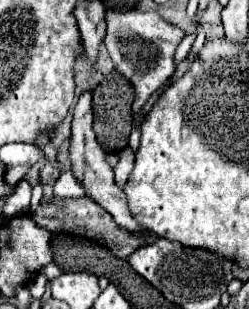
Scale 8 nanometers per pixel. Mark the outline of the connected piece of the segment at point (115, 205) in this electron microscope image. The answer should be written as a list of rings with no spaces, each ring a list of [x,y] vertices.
[[[92,88],[84,90],[80,94],[80,98],[78,98],[78,102],[76,102],[76,108],[74,108],[72,136],[70,136],[70,166],[72,166],[70,172],[78,180],[78,184],[84,188],[86,196],[94,198],[96,204],[100,204],[106,212],[110,212],[118,226],[122,226],[122,228],[126,228],[130,232],[144,232],[144,228],[132,218],[132,214],[128,210],[128,204],[126,204],[126,196],[118,188],[118,184],[114,182],[114,168],[108,164],[106,152],[96,142],[96,136],[92,132],[92,100],[90,100],[90,92],[92,92]]]

